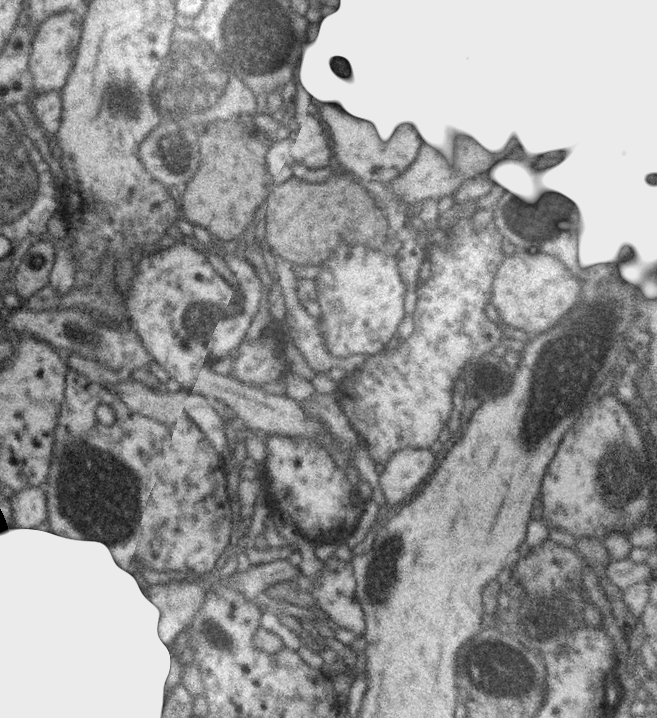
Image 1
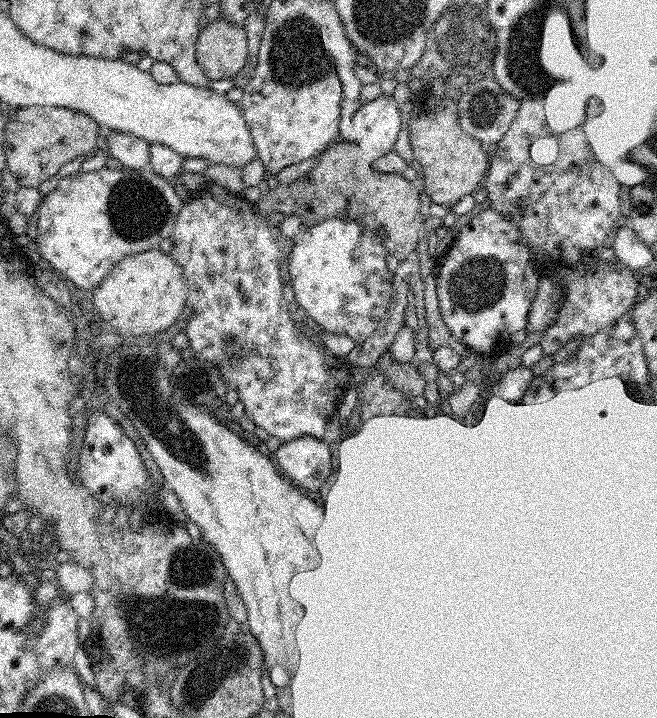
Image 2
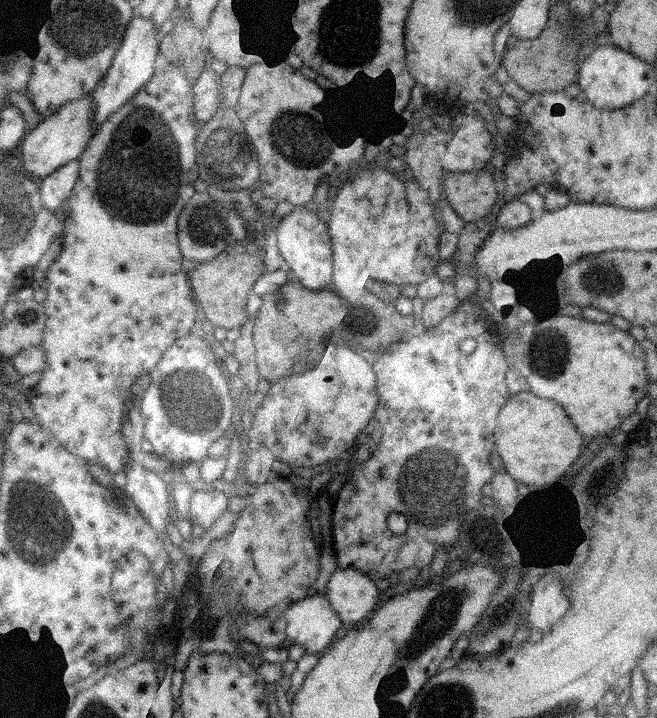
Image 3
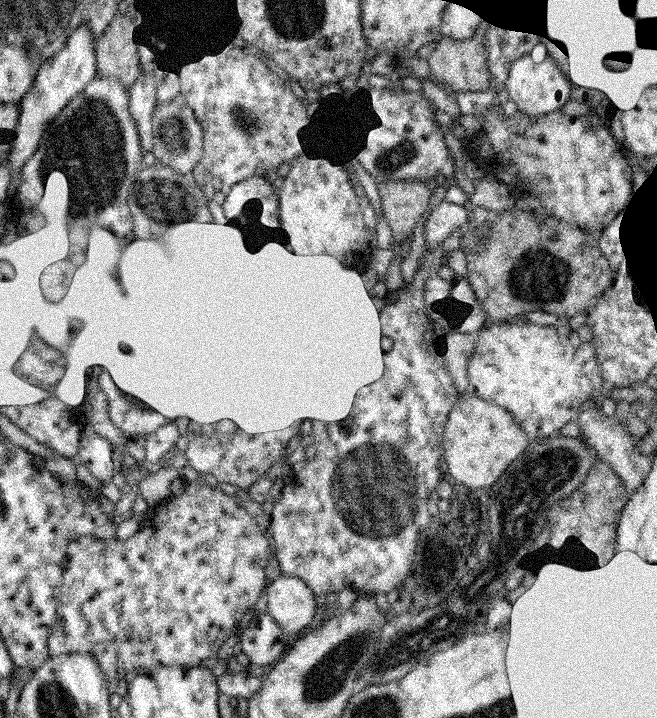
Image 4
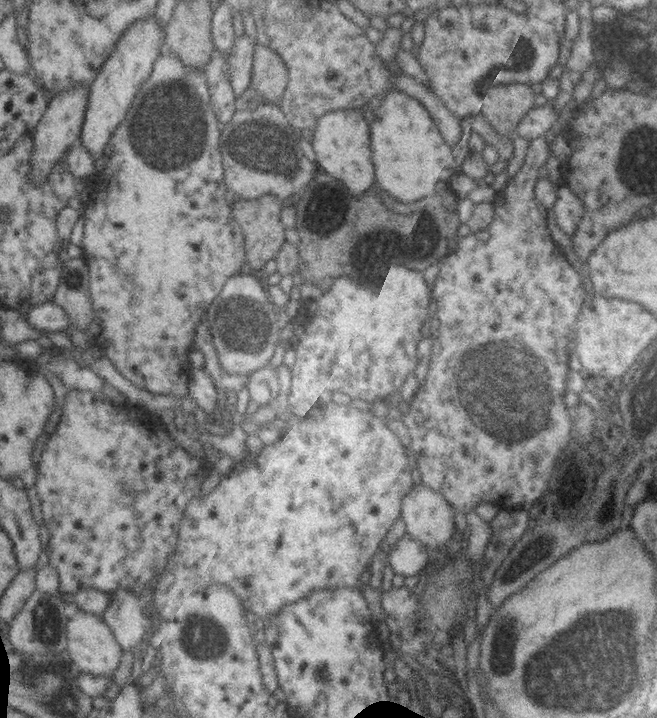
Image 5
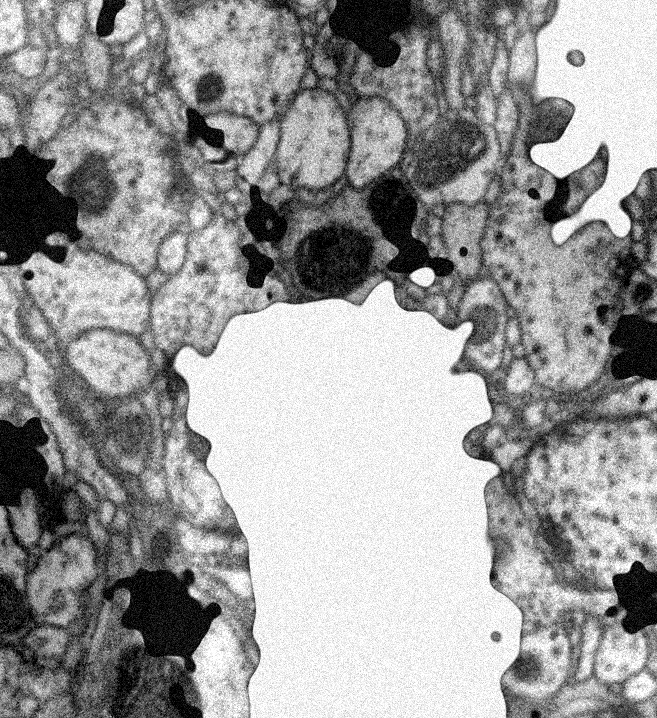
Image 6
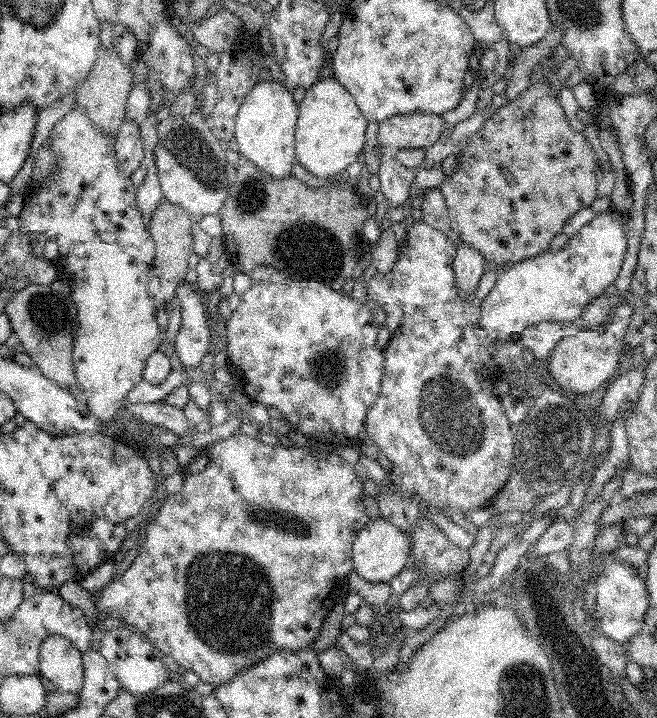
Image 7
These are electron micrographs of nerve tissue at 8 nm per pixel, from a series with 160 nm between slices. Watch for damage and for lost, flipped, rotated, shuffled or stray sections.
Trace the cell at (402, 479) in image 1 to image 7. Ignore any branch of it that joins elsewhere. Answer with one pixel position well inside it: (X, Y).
(381, 551)

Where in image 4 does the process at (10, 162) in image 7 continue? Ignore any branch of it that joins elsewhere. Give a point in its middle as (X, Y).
(61, 79)

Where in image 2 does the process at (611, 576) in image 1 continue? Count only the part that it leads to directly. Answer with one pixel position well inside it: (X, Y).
(70, 579)

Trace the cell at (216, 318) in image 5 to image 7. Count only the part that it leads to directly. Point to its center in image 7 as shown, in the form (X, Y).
(193, 342)

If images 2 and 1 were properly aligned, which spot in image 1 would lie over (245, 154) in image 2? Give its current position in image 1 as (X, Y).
(434, 167)

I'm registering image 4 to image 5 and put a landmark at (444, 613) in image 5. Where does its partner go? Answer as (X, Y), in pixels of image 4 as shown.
(303, 708)

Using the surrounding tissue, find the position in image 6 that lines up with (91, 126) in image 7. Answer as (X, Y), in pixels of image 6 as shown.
(546, 129)

